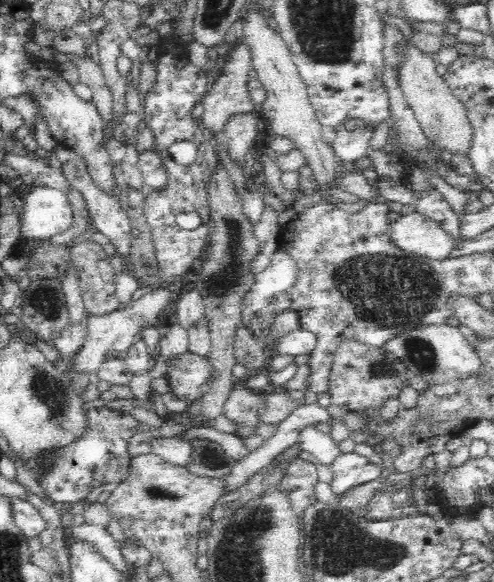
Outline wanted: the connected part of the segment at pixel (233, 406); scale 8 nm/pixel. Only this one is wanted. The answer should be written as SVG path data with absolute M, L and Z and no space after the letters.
M236 385L224 404L225 417L240 425L234 434L242 439L254 434L253 430L262 424L257 420L257 412L262 405L263 392L256 392L242 385Z

